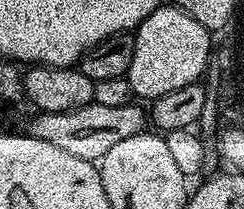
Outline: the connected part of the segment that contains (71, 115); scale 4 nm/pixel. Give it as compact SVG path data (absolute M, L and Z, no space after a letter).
M137 102L123 106L99 106L92 103L70 112L37 112L30 118L27 132L43 142L51 142L51 146L59 146L59 150L67 150L67 154L75 154L75 158L99 162L107 150L123 142L123 138L131 138L146 131L147 112L140 106Z

